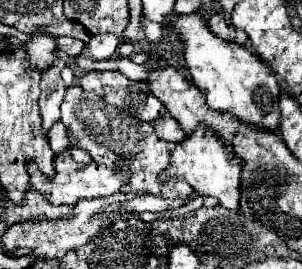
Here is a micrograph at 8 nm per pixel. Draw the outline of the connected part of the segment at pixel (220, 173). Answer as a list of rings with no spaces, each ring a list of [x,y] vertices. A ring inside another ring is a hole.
[[[197,126],[191,134],[185,136],[183,142],[173,146],[171,162],[163,172],[163,178],[169,180],[185,180],[193,190],[201,196],[215,196],[219,204],[229,210],[239,210],[239,178],[241,166],[235,162],[235,154],[231,154],[229,142],[223,142],[219,134],[207,126]]]

